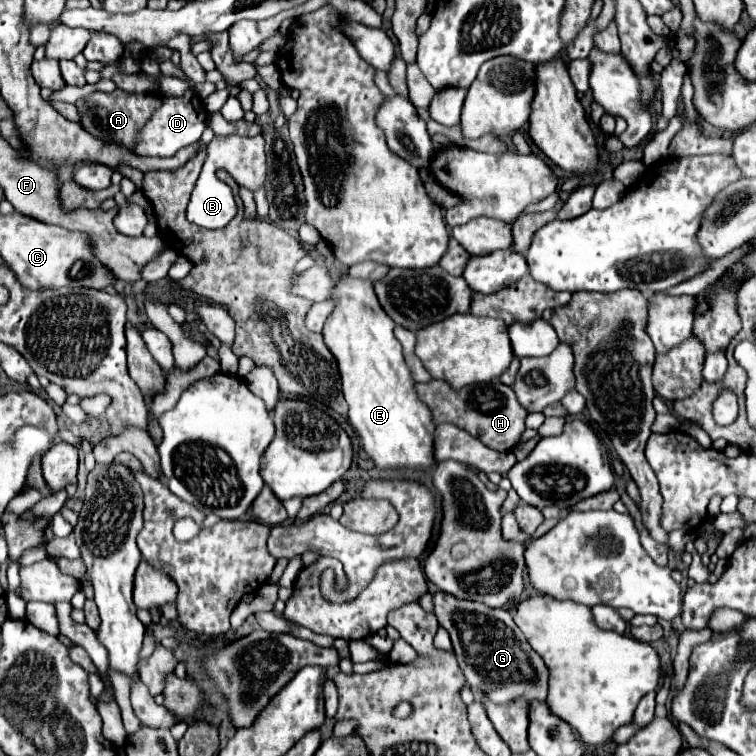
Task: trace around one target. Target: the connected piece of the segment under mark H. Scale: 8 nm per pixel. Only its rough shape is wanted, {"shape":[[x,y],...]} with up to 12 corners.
{"shape":[[500,379],[418,383],[436,423],[512,451],[528,411]]}

